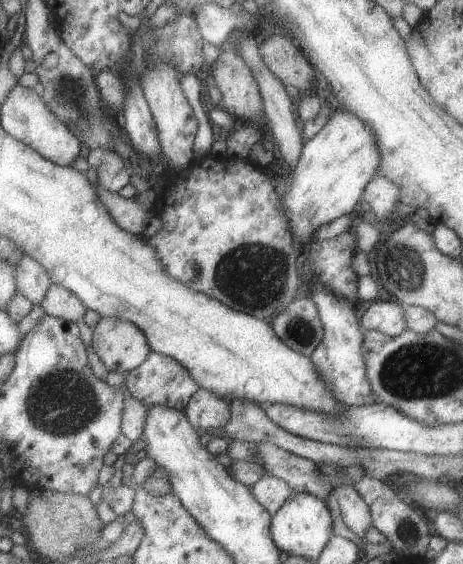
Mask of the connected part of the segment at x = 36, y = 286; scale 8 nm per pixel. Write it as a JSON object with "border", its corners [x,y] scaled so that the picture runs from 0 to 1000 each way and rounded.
{"border":[[[54,449],[39,465],[35,495],[39,518],[69,532],[76,541],[91,539],[117,502],[102,477],[63,449]]]}

